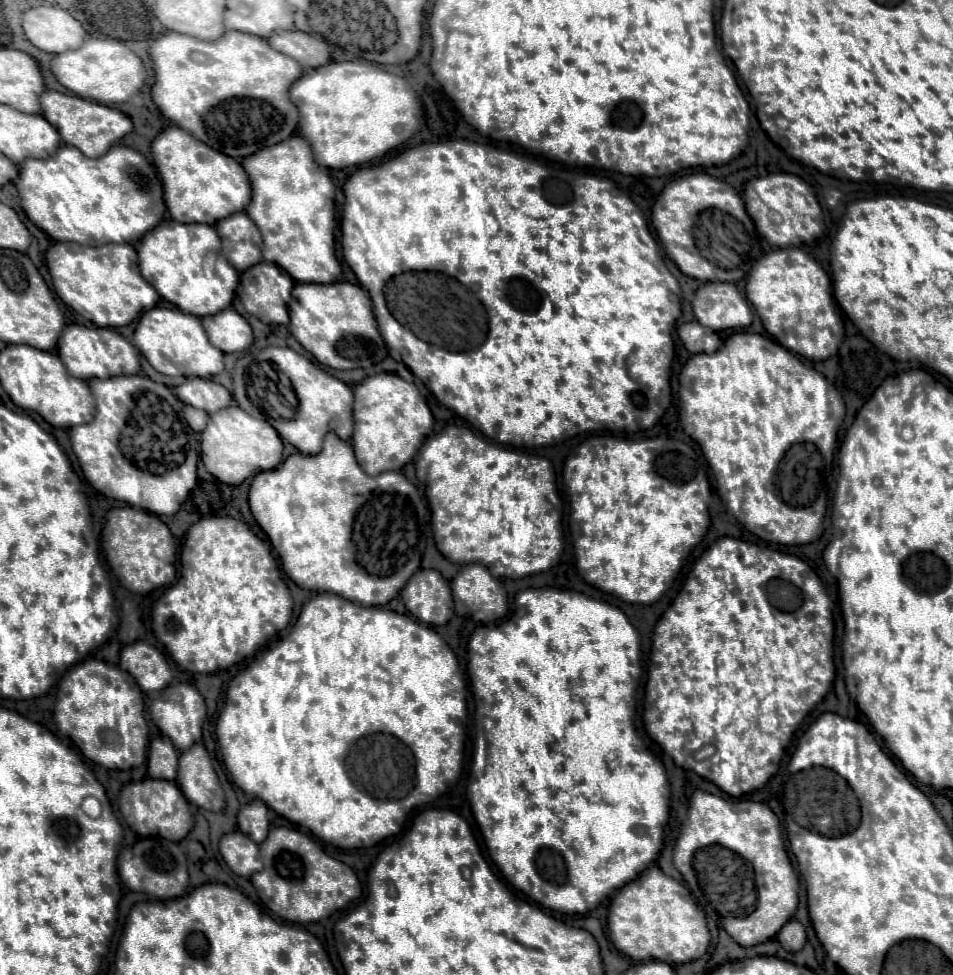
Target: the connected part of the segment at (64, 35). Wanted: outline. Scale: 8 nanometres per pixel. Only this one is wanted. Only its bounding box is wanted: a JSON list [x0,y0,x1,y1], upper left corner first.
[21,6,87,54]

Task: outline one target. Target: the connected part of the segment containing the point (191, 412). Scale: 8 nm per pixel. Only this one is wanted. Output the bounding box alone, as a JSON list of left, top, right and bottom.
[185,406,207,432]

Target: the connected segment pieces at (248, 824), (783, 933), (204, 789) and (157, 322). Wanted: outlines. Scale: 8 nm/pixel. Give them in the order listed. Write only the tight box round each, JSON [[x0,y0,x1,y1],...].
[[237,800,269,844],[775,920,805,952],[175,744,225,812],[133,308,223,378]]

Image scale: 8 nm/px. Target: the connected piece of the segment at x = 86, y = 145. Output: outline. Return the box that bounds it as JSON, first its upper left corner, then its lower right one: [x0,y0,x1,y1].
[41,90,133,158]

